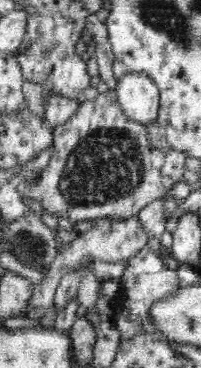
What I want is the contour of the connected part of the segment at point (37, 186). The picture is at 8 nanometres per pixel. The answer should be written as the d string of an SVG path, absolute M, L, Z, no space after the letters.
M115 91L99 94L93 101L81 101L78 112L64 125L53 128L54 152L48 165L42 168L40 174L32 177L32 181L25 179L18 184L17 190L21 197L28 197L38 201L44 213L54 217L66 217L72 223L98 218L126 219L136 216L150 203L165 197L169 189L177 182L183 181L185 171L185 153L170 155L170 175L152 175L150 159L138 159L138 135L142 135L142 124L126 117L120 108Z

